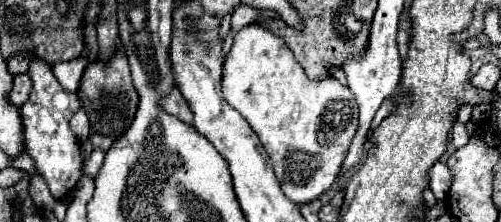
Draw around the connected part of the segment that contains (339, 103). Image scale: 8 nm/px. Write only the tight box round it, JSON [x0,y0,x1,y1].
[222,23,358,205]

